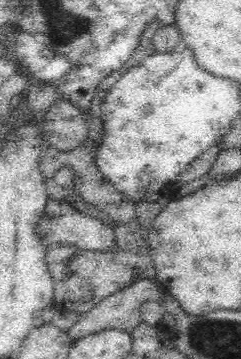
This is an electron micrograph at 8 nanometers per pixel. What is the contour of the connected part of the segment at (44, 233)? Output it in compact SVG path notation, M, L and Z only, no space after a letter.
M74 208L64 209L58 219L44 215L36 232L47 248L57 244L97 252L116 248L116 233L111 226Z

